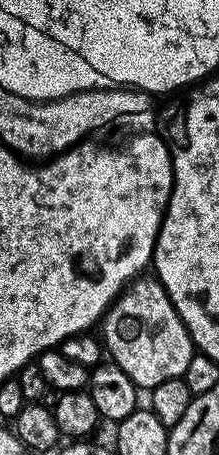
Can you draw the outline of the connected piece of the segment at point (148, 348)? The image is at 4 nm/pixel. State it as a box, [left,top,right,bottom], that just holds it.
[101,275,197,391]

